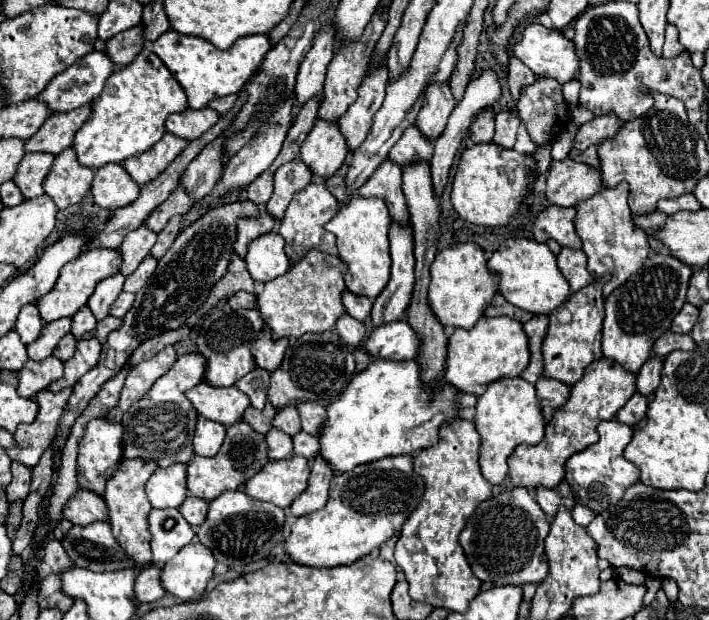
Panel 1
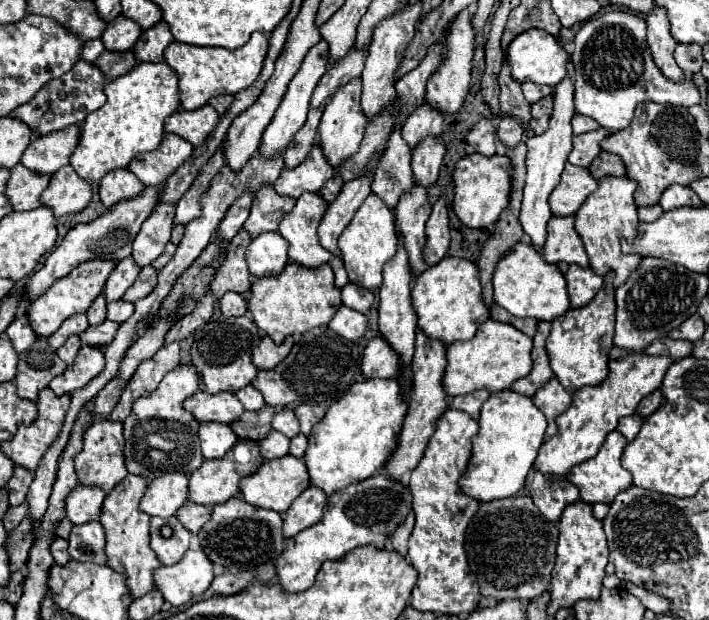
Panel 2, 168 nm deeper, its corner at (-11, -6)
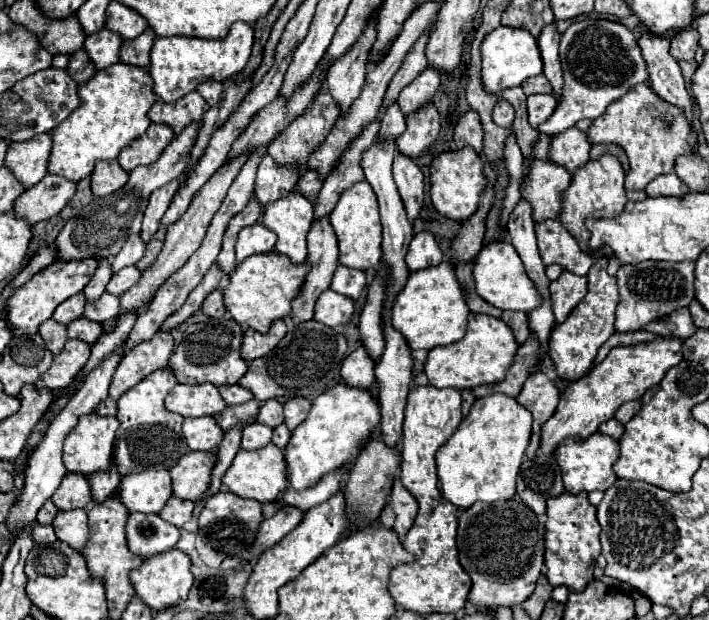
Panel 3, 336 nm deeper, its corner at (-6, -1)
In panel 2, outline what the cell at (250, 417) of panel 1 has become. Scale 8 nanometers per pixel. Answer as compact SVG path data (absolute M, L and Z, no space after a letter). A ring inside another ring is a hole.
M265 405L259 411L243 411L243 417L235 419L229 427L235 431L239 439L251 439L251 441L261 441L269 429L271 429L271 419L275 415L275 409Z

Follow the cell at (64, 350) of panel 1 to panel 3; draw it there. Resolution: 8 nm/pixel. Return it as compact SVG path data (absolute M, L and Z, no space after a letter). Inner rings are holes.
M54 320L44 322L44 324L40 326L40 336L44 338L46 348L50 348L50 350L52 350L52 354L58 354L58 352L64 348L66 340L68 340L66 326L62 326L62 324L54 322Z

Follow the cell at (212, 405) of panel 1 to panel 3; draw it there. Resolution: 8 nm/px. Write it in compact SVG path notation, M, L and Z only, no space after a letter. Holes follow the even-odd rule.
M176 384L166 396L164 404L170 412L178 412L190 418L214 416L228 406L220 396L218 388L214 388L214 384L198 384L198 386Z

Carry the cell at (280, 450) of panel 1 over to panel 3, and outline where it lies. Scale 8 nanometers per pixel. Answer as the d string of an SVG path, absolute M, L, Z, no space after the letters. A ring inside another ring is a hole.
M250 424L242 432L242 450L260 450L272 444L272 428L262 424Z

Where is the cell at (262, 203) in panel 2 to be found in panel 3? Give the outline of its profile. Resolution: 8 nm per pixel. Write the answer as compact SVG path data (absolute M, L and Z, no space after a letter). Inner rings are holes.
M266 154L258 166L254 196L262 206L266 206L266 204L290 194L298 182L298 178L300 178L298 170L274 166L274 160Z

